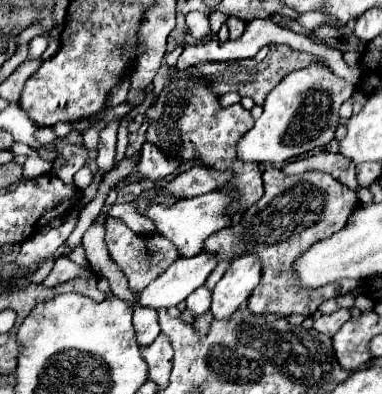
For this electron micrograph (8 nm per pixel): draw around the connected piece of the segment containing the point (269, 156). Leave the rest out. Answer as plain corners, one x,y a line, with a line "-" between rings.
317,61
305,69
293,71
267,95
263,115
237,141
237,157
255,163
283,163
291,157
303,155
315,147
325,147
335,137
339,125
339,107
355,93
355,85
333,75

